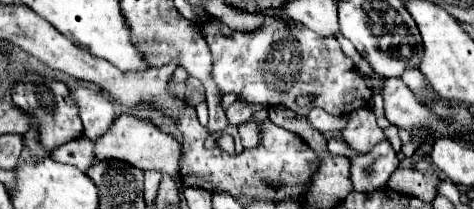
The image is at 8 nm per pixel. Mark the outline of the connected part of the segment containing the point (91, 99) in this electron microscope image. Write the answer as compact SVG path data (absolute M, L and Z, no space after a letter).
M84 85L70 87L70 95L72 95L72 99L78 107L78 115L82 119L84 137L96 141L116 121L112 97L104 95L104 91L96 91L96 89L84 87Z

